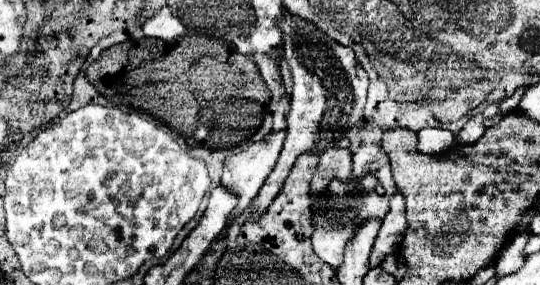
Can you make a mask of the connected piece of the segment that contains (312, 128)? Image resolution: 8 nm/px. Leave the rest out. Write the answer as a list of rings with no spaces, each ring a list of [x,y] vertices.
[[[285,16],[281,18],[281,30],[285,30],[285,60],[293,72],[293,92],[291,92],[291,110],[287,116],[287,138],[277,160],[277,166],[265,180],[259,190],[259,196],[251,206],[261,214],[271,198],[281,190],[293,162],[305,150],[323,152],[325,148],[333,148],[349,128],[353,128],[363,118],[365,96],[369,78],[367,72],[355,60],[355,52],[331,40],[325,32],[321,32],[315,24],[297,18]]]

